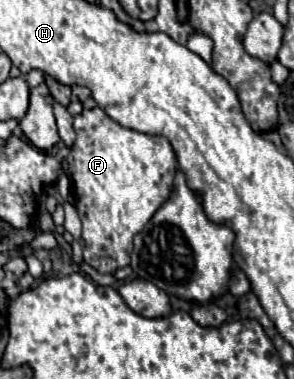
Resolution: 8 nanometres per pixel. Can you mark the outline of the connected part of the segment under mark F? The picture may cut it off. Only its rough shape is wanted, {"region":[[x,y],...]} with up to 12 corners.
{"region":[[100,107],[76,115],[66,161],[84,261],[130,263],[170,197],[166,137]]}

